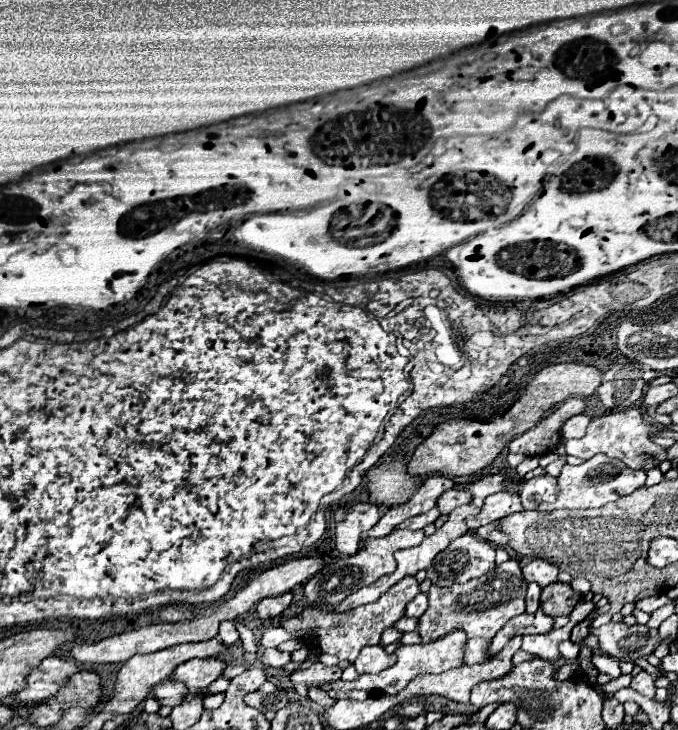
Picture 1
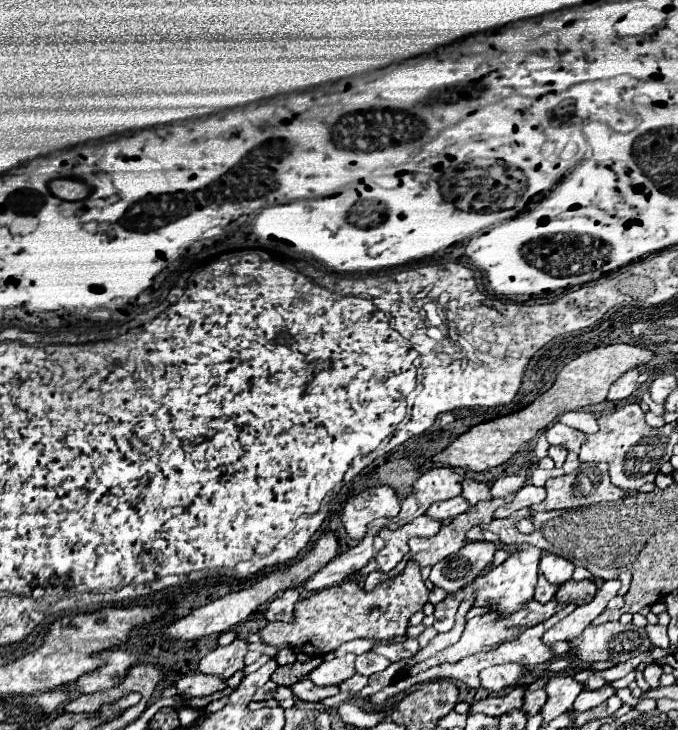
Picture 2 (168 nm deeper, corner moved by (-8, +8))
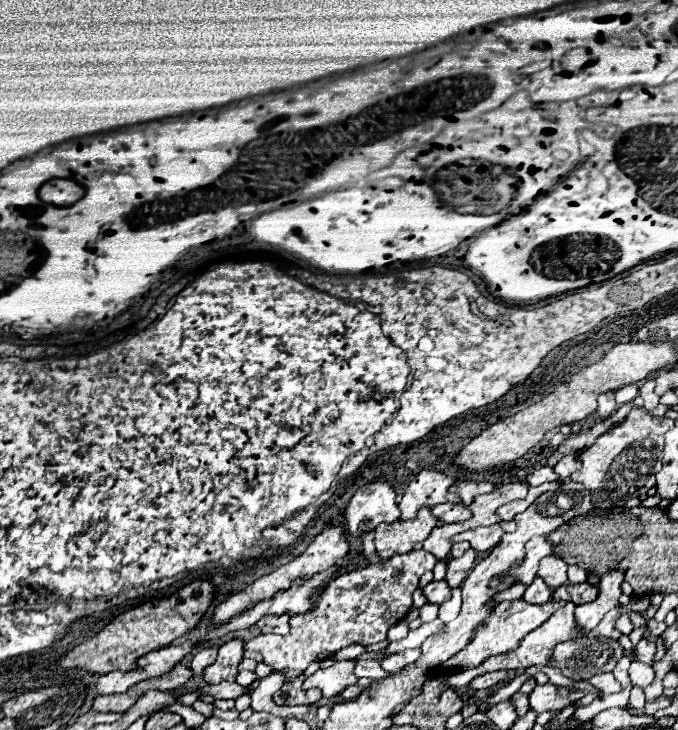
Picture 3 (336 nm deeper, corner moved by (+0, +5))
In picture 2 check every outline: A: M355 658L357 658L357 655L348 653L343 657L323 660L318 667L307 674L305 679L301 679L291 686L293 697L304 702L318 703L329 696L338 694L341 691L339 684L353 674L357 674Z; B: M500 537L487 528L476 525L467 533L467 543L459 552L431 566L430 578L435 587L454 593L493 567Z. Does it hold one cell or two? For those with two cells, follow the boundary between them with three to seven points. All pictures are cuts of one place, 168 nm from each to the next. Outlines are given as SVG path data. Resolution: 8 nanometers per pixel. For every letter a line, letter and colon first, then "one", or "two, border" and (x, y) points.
A: two, border (306, 678), (318, 685), (338, 685)
B: two, border (467, 541), (483, 540), (491, 541), (494, 544)

